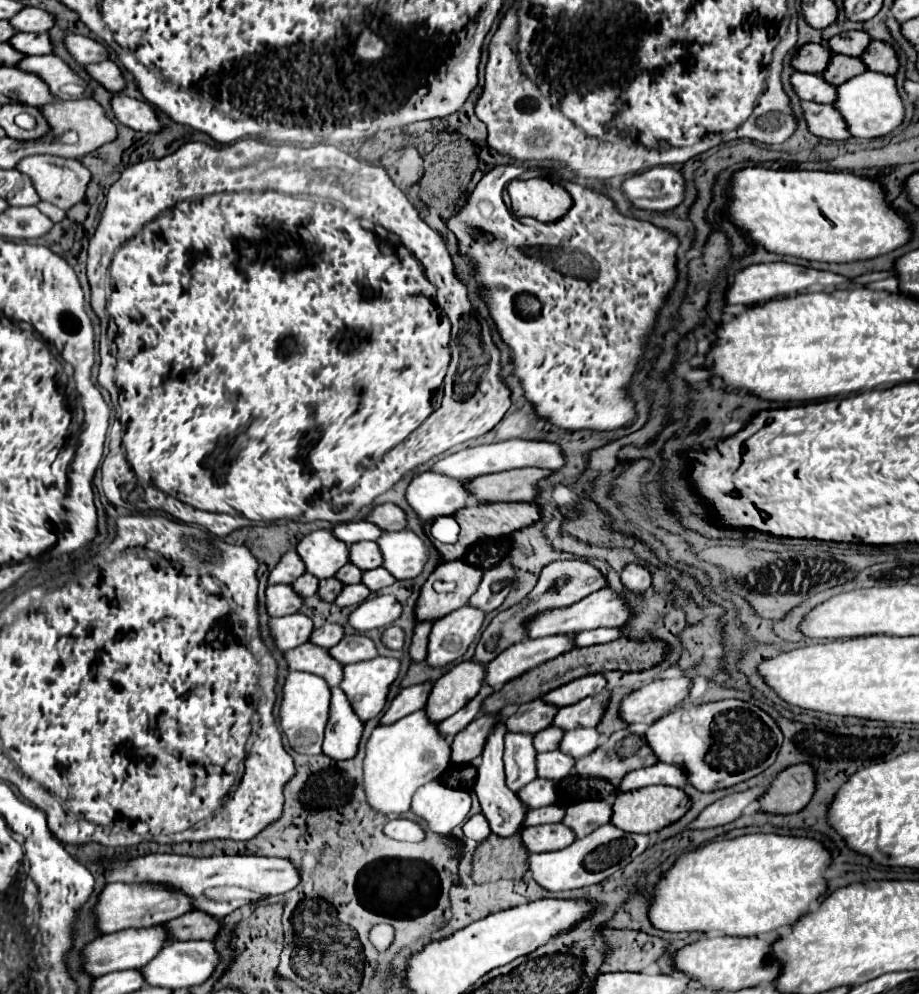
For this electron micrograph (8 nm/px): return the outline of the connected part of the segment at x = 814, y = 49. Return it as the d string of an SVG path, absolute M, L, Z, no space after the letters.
M805 44L803 48L799 48L799 52L793 56L793 66L799 72L811 72L811 74L821 74L825 72L827 64L831 60L831 54L825 46L819 44Z

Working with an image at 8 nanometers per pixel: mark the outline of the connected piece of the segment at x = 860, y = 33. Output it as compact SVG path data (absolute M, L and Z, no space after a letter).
M849 30L833 36L829 40L829 50L833 54L847 54L847 56L861 56L865 46L871 44L871 36L865 30Z

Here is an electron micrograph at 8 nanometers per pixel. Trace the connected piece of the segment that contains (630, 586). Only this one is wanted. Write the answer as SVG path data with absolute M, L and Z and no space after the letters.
M627 564L621 572L621 580L627 586L627 590L643 592L651 586L651 572L643 564Z

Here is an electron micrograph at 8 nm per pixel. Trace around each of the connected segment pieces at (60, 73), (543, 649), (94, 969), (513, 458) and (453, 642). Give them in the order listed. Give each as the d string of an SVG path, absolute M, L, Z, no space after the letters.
M47 54L47 56L25 56L17 66L21 70L27 70L27 72L33 72L33 74L41 76L49 84L53 96L59 98L59 100L77 100L75 96L65 94L61 90L63 86L67 86L67 84L87 86L87 82L79 74L75 74L65 60L61 60L55 54Z
M577 634L549 638L545 636L541 640L523 640L519 644L513 644L511 648L503 650L493 662L487 664L485 682L495 690L501 690L503 684L529 672L529 668L535 668L545 660L553 660L555 656L573 650L573 636Z
M163 924L149 926L149 928L125 928L121 932L105 934L93 940L85 948L85 966L93 976L109 974L113 970L131 970L131 968L139 970L145 964L149 964L149 960L153 960L153 956L157 956L157 952L161 952L161 948L165 948L165 944L169 942L171 942L169 932L165 932Z
M507 440L507 442L497 442L497 444L489 444L489 446L475 446L475 448L465 448L457 454L451 454L443 460L439 460L433 470L453 476L453 478L467 478L473 480L477 476L485 476L485 474L495 474L495 472L503 472L503 470L513 470L513 468L523 468L523 466L537 466L537 468L549 468L549 470L559 470L565 466L565 454L563 450L553 444L553 442L545 442L545 440Z
M465 604L463 608L439 618L429 636L427 662L431 666L445 666L461 658L475 640L485 616L487 614L479 608Z

